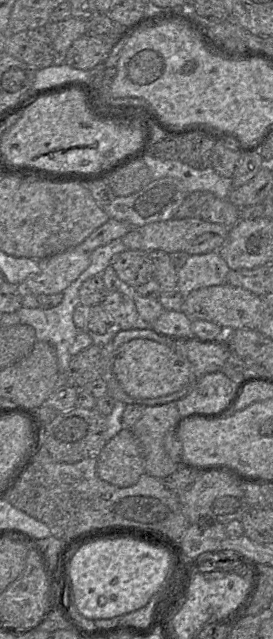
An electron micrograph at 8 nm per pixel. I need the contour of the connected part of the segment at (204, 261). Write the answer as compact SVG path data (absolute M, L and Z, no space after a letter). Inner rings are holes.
M213 251L206 254L189 255L185 265L178 270L177 290L185 298L194 290L225 284L230 270L231 269L220 255L219 251Z

